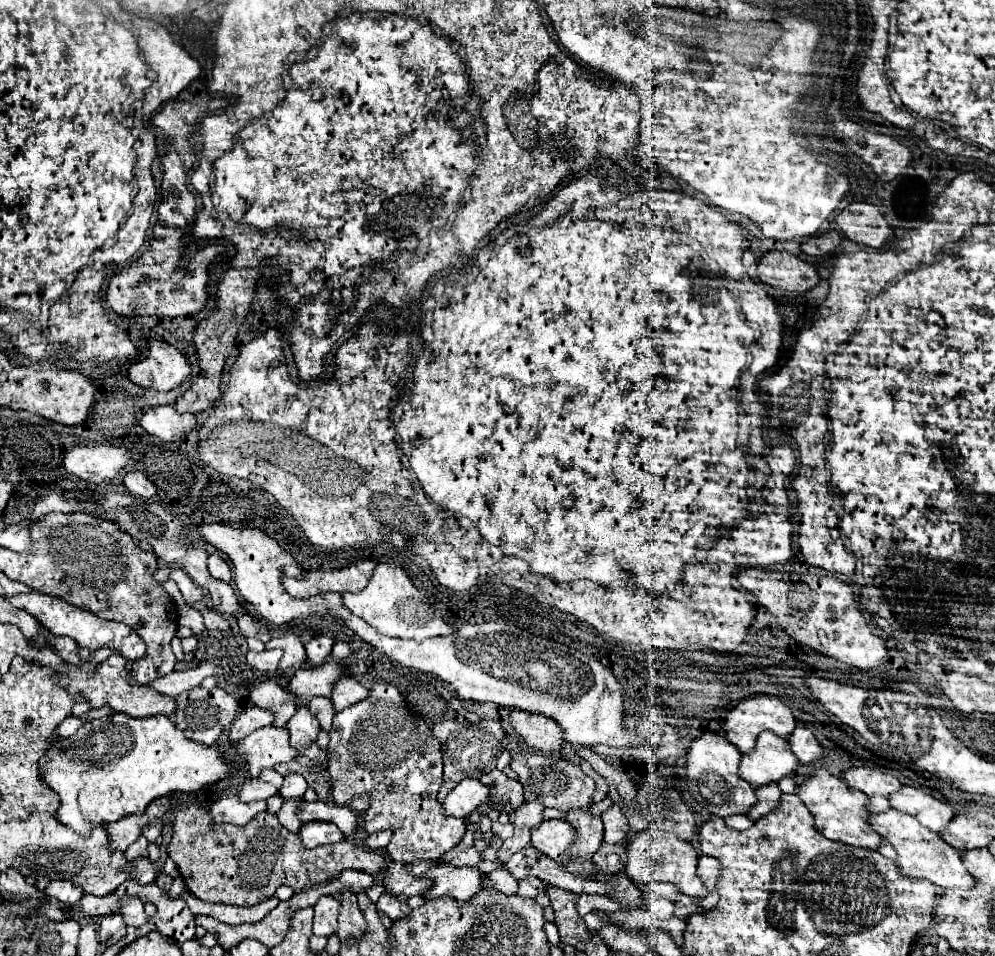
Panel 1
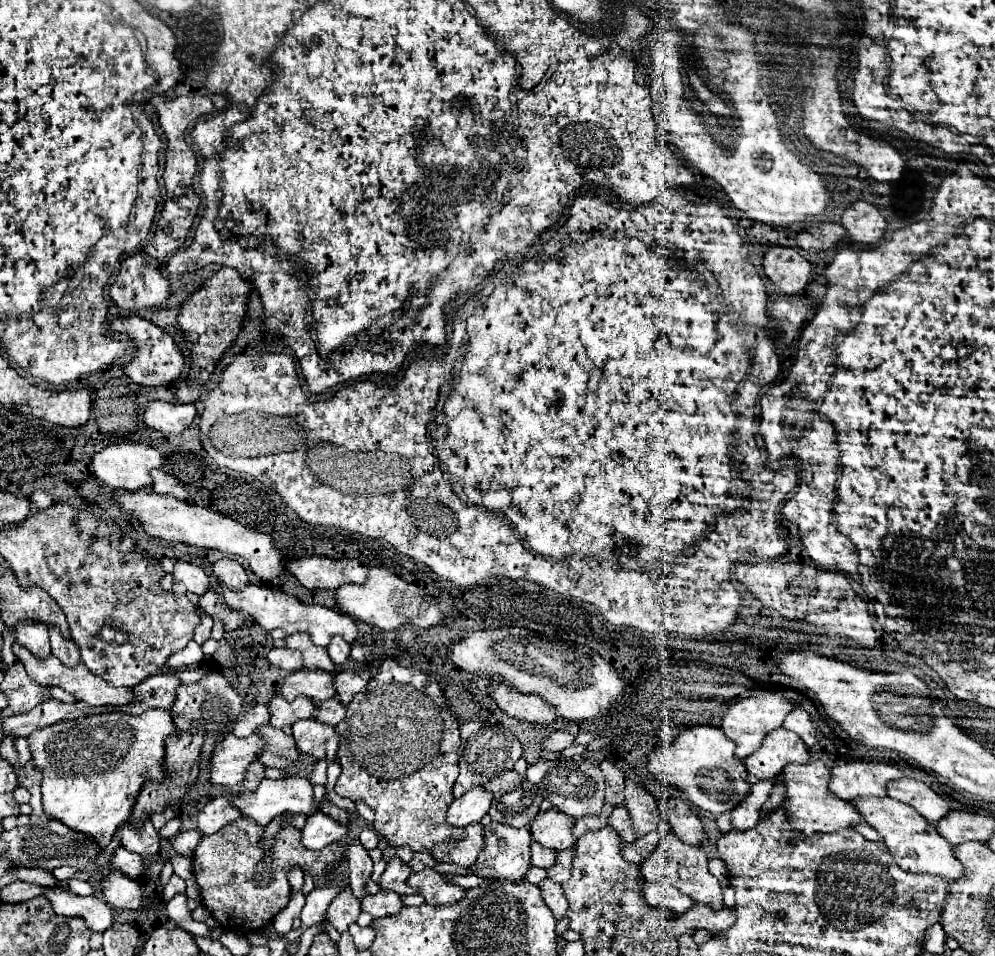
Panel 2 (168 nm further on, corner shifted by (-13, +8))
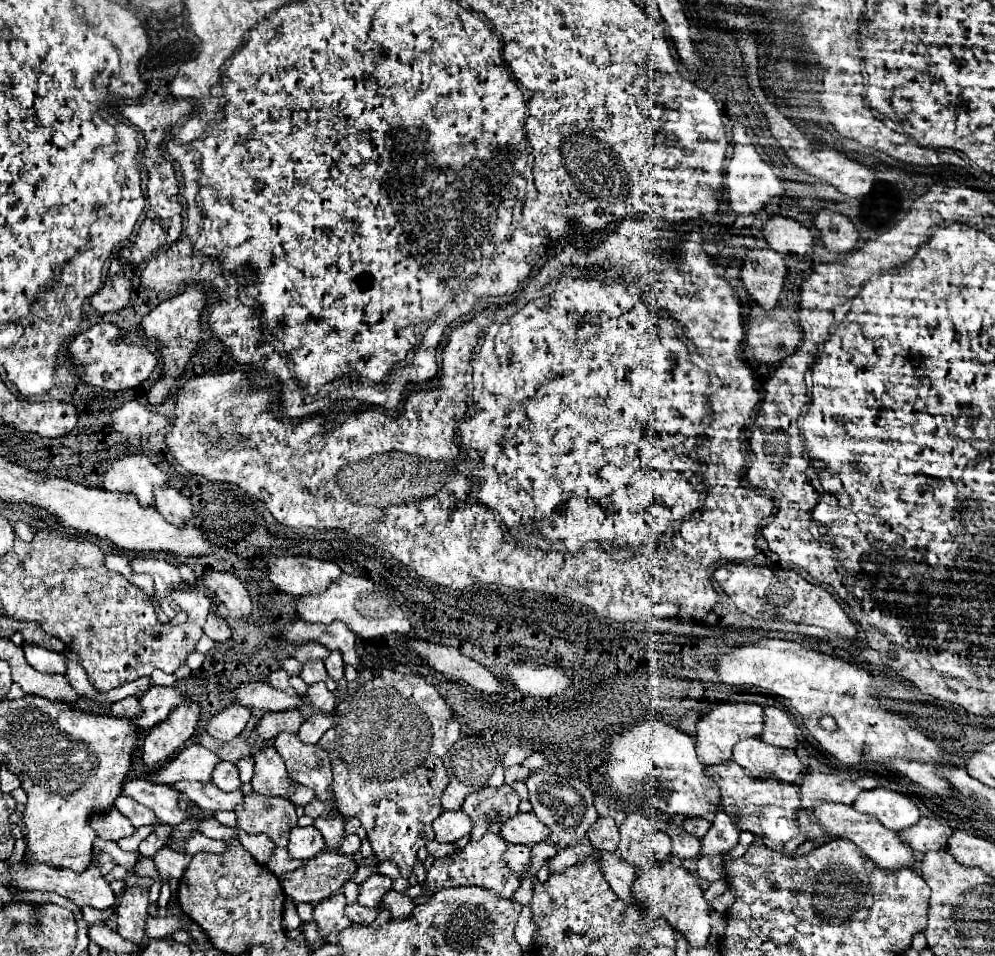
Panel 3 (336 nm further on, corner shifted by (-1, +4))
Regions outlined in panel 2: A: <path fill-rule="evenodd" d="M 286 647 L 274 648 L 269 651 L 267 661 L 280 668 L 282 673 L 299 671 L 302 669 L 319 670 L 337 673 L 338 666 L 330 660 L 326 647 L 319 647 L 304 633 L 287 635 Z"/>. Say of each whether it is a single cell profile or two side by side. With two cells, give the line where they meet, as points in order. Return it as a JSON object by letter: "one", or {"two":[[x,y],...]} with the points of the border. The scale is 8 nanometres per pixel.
{"A":{"two":[[285,647],[294,649],[301,656],[304,668]]}}

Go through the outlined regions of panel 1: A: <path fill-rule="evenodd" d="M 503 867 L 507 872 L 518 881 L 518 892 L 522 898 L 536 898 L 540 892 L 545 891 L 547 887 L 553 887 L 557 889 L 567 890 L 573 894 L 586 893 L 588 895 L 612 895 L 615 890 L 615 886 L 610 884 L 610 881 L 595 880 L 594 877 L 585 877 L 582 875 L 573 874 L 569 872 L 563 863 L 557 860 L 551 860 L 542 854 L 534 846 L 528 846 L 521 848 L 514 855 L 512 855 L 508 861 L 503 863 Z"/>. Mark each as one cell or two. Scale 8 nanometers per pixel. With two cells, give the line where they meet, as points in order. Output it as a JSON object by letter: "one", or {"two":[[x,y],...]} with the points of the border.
{"A":{"two":[[518,881],[526,876],[535,876],[547,886]]}}

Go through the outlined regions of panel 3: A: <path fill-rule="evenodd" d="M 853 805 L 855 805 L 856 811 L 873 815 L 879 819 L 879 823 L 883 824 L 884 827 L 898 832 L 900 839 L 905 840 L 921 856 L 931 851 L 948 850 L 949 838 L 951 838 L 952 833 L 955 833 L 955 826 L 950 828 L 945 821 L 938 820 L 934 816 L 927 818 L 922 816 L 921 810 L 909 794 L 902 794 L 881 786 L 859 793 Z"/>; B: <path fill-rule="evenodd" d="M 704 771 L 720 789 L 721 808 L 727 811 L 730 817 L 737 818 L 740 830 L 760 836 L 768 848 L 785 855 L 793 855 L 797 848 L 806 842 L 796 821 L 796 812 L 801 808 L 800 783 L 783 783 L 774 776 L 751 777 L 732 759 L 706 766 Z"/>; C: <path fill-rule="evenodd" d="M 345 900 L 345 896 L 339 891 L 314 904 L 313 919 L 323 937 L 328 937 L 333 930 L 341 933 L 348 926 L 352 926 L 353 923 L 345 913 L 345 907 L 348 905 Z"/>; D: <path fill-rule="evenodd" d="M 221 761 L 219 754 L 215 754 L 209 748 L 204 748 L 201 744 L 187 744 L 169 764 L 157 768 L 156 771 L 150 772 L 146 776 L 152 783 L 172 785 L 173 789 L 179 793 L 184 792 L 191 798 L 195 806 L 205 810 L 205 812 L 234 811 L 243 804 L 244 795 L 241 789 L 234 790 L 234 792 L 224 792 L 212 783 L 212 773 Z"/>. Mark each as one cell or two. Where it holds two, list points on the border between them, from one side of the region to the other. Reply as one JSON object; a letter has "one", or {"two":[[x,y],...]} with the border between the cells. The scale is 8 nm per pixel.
{"A":{"two":[[922,817],[912,826],[898,832]]},"B":"one","C":"one","D":{"two":[[211,783],[179,780],[172,785]]}}

